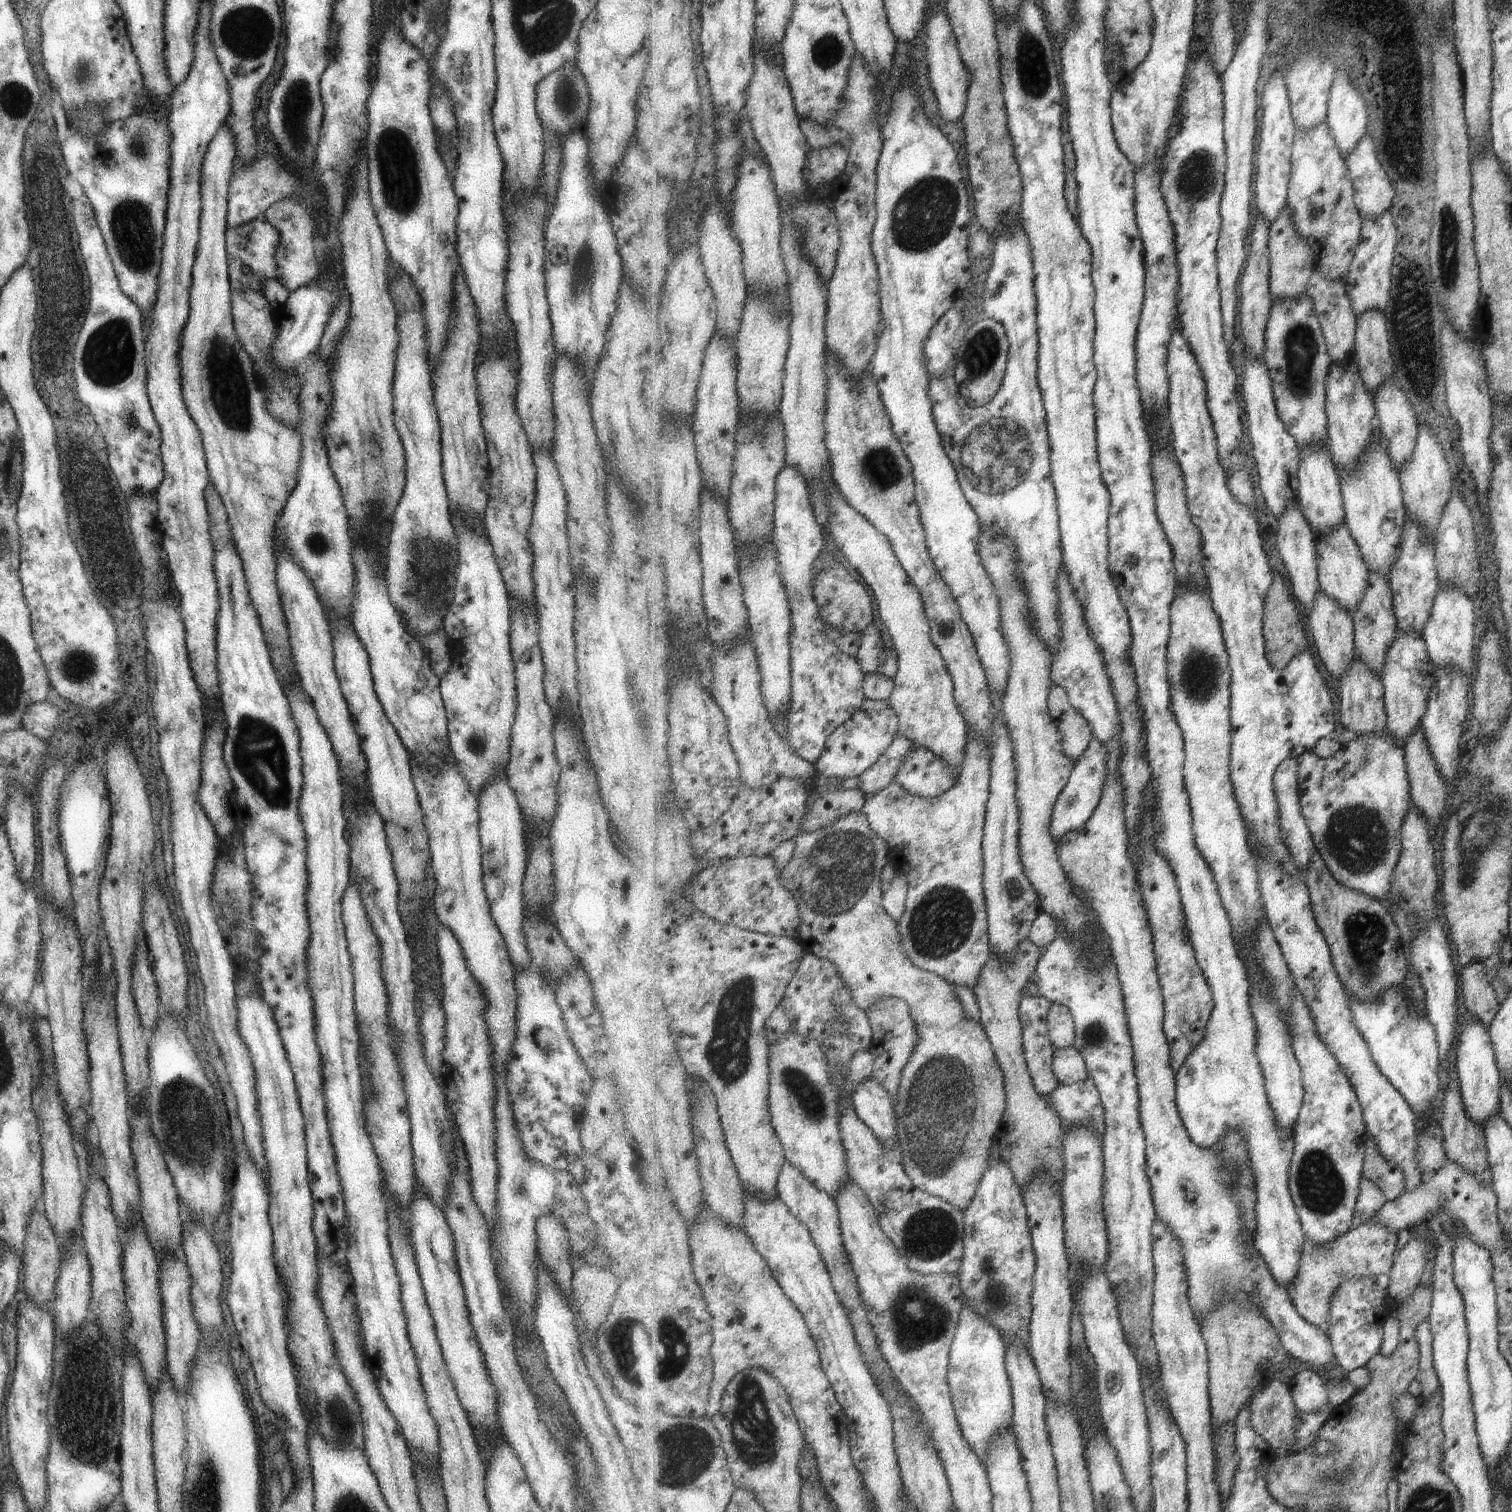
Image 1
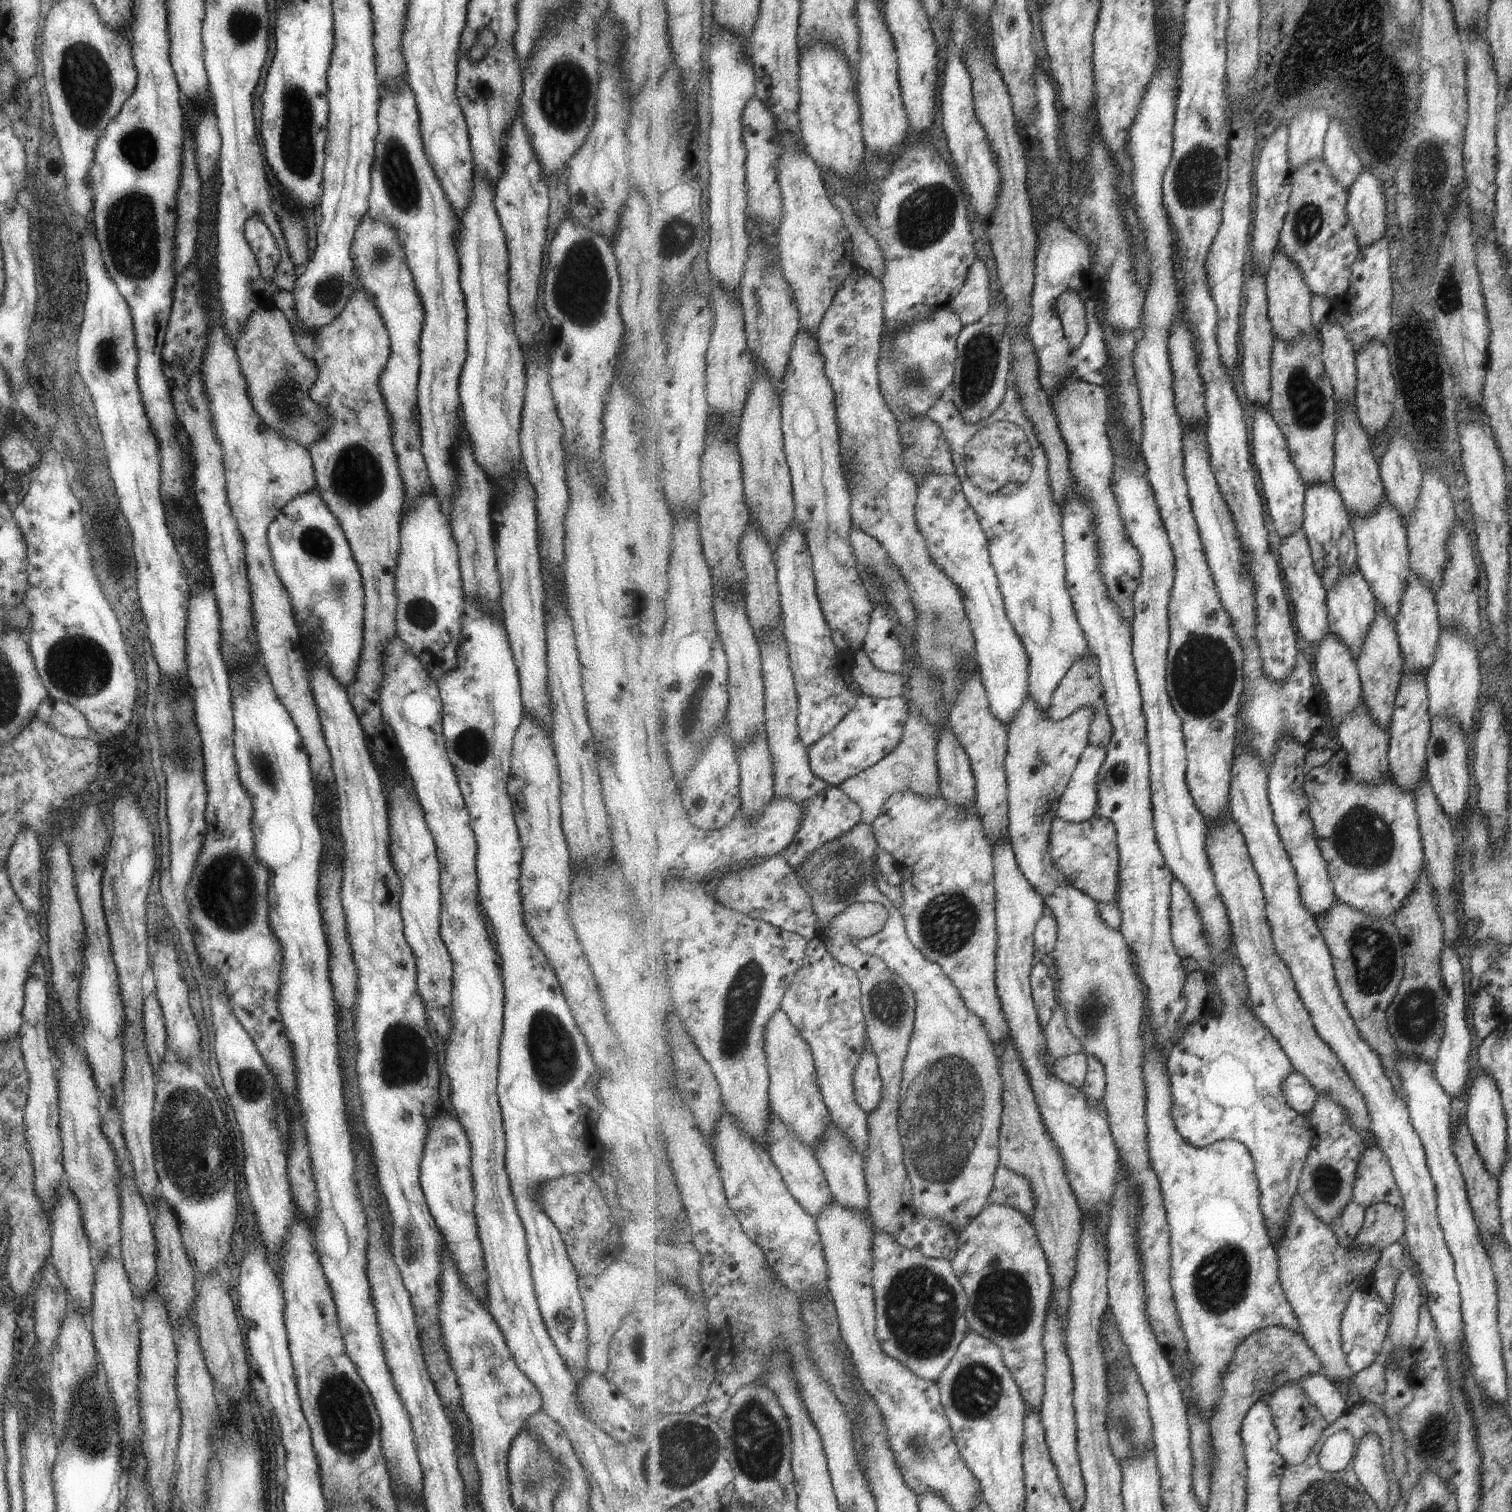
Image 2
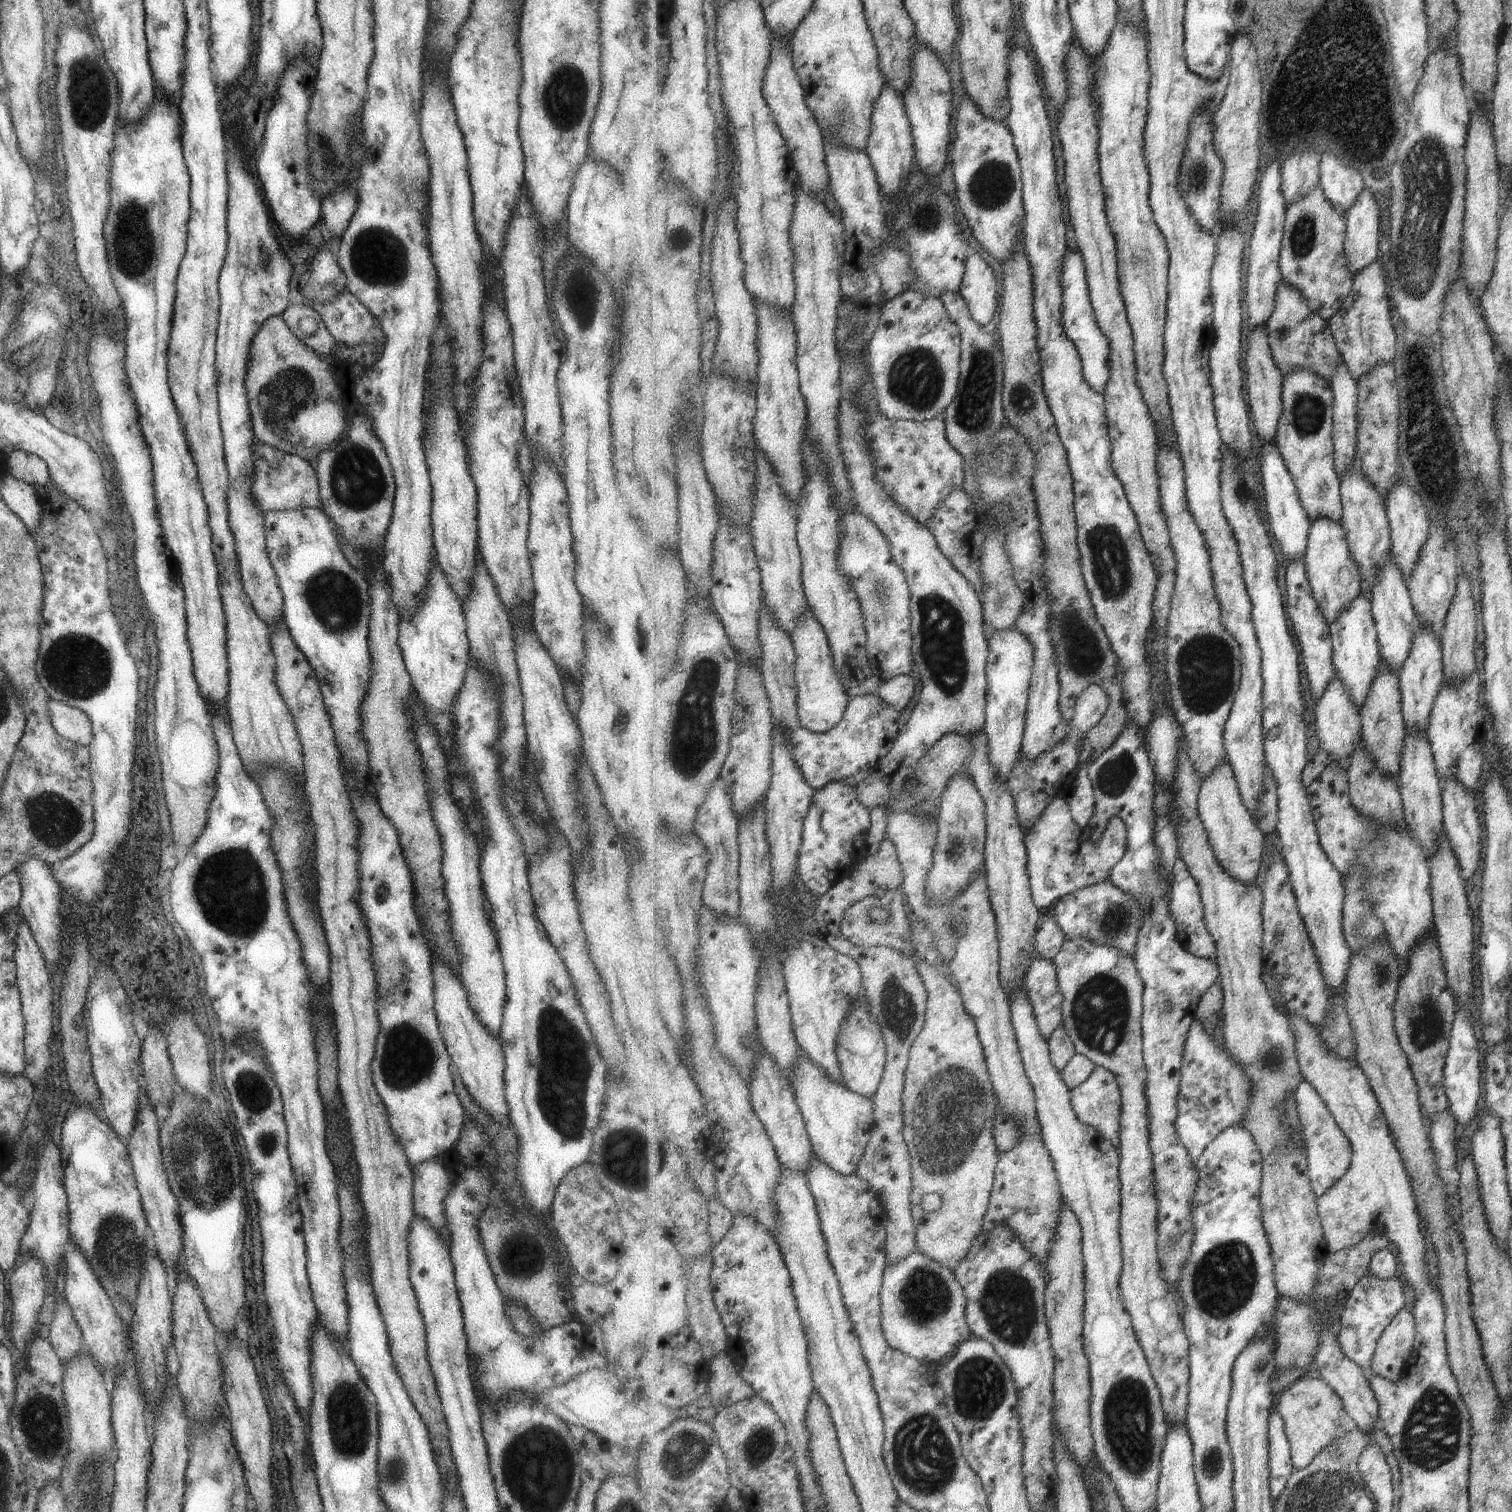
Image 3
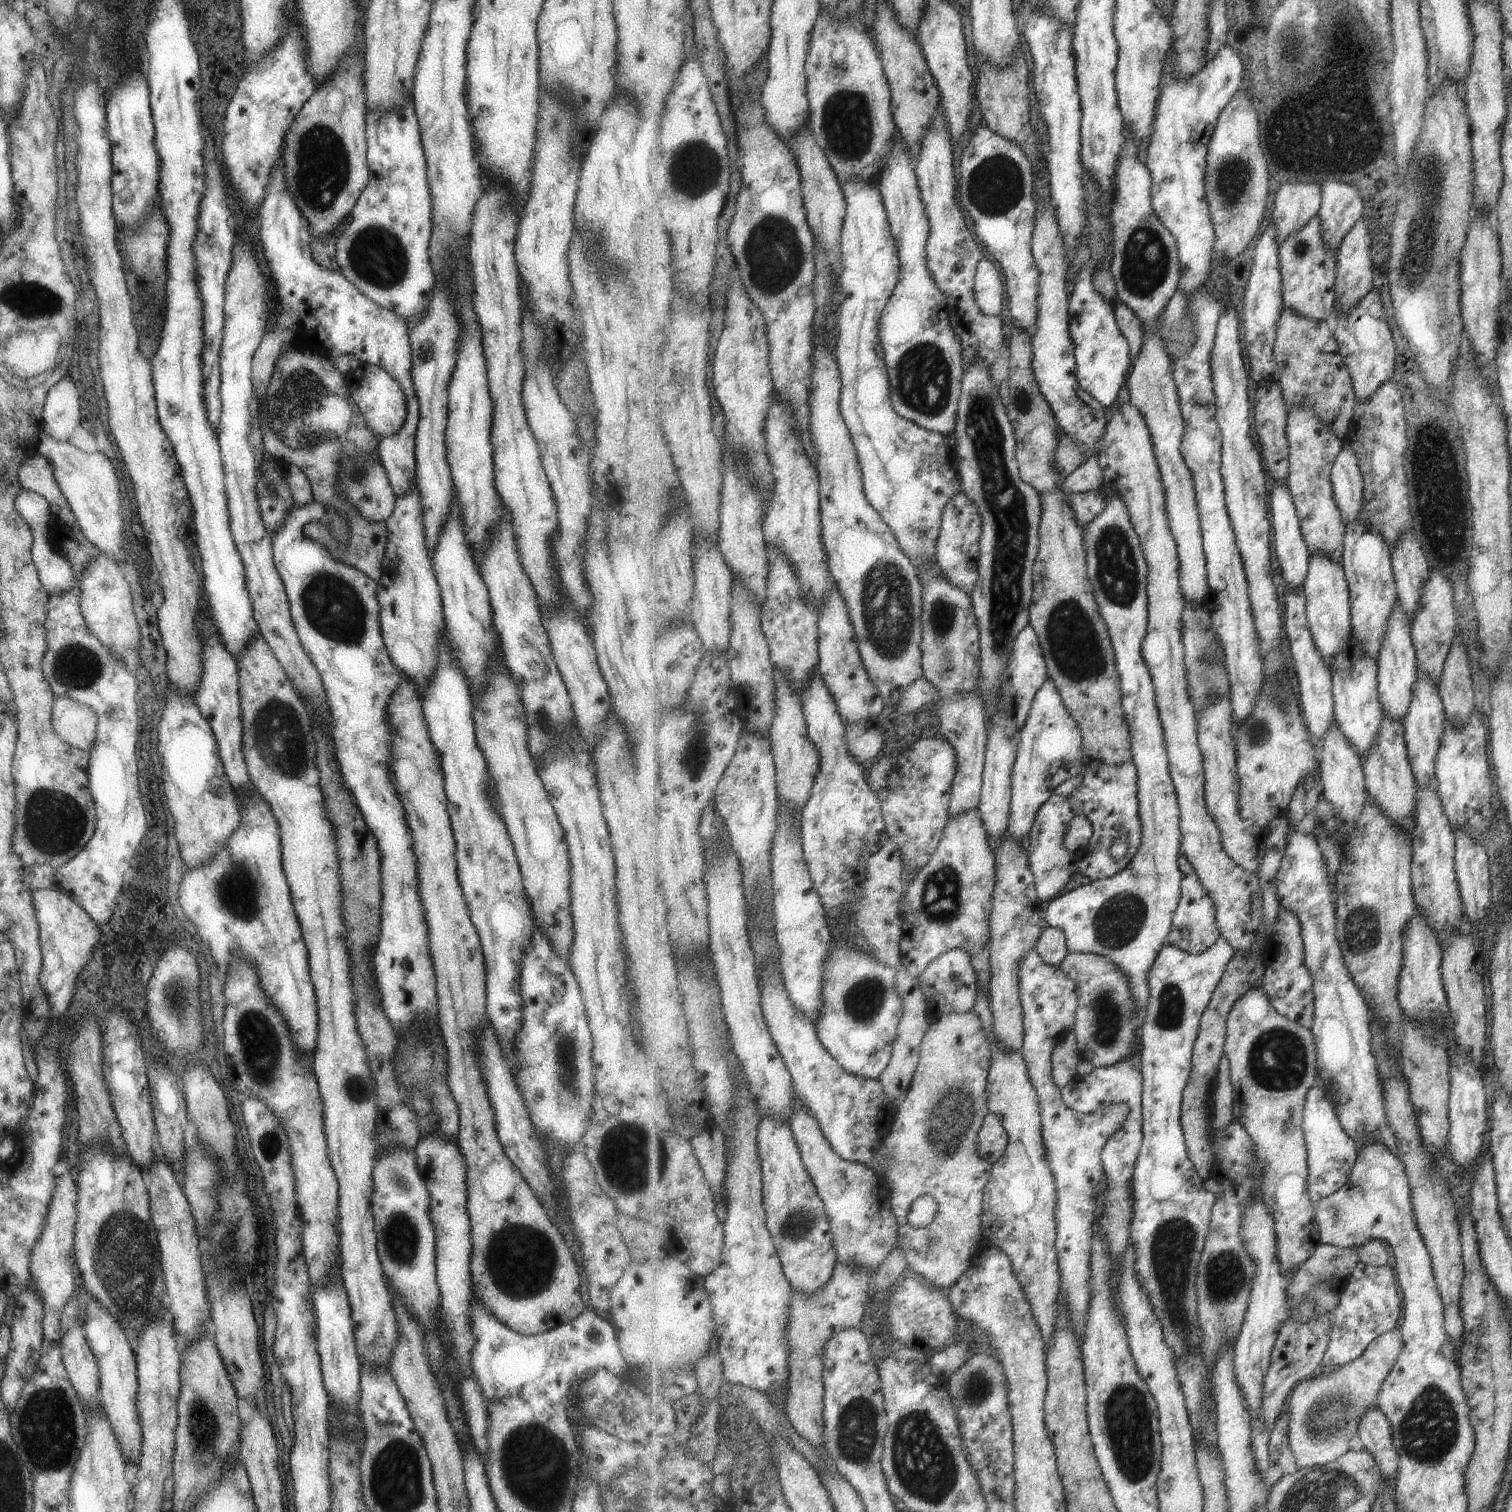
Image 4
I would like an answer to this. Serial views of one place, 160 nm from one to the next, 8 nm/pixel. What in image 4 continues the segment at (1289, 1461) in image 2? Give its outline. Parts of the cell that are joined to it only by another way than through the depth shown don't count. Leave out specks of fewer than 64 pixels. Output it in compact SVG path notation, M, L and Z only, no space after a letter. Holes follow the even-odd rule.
M1400 1328L1393 1332L1388 1331L1375 1339L1358 1359L1336 1367L1330 1374L1323 1372L1299 1383L1287 1402L1290 1421L1288 1442L1299 1469L1308 1468L1310 1470L1326 1464L1333 1464L1339 1460L1340 1456L1353 1452L1351 1444L1355 1444L1355 1436L1358 1436L1360 1423L1369 1411L1375 1407L1378 1408L1378 1398L1382 1394L1383 1382L1389 1376L1389 1372L1393 1370L1397 1359L1401 1356L1401 1348L1403 1347L1404 1342Z

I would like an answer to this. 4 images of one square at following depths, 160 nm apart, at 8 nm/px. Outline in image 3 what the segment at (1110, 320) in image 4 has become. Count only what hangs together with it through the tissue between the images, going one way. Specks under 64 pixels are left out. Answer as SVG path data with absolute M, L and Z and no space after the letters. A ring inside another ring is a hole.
M1079 249L1068 252L1063 267L1062 287L1064 288L1063 328L1065 336L1075 344L1082 357L1084 376L1087 383L1099 392L1105 393L1105 388L1111 377L1109 362L1109 340L1101 332L1095 318L1094 306L1090 297L1090 285L1087 280L1086 264Z

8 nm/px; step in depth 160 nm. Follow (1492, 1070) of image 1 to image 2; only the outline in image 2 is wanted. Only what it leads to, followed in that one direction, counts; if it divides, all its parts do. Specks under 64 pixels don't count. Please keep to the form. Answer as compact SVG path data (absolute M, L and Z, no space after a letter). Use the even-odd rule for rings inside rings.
M1477 1070L1474 1083L1471 1084L1464 1100L1466 1102L1465 1124L1473 1137L1474 1147L1479 1148L1478 1156L1483 1156L1482 1163L1487 1164L1486 1171L1498 1180L1506 1157L1506 1122L1500 1096L1492 1078Z

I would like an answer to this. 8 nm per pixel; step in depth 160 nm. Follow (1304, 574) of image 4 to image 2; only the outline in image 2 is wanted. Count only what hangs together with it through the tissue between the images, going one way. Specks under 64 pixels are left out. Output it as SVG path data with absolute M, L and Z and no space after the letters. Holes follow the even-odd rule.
M1256 406L1252 426L1252 447L1255 464L1263 479L1264 495L1267 497L1268 514L1281 539L1293 536L1304 528L1306 518L1306 492L1309 486L1302 479L1291 458L1290 448L1282 428L1276 423L1268 409Z

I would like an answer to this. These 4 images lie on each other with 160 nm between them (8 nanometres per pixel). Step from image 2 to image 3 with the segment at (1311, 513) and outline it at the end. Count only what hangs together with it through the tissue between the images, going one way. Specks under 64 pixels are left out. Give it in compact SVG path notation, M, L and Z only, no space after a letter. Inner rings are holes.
M1319 518L1310 522L1310 536L1306 551L1305 563L1307 576L1313 588L1313 594L1317 598L1319 610L1323 612L1329 625L1335 623L1337 616L1345 610L1347 604L1351 604L1363 588L1361 572L1351 556L1351 546L1347 540L1347 530L1342 522L1333 522L1329 518Z

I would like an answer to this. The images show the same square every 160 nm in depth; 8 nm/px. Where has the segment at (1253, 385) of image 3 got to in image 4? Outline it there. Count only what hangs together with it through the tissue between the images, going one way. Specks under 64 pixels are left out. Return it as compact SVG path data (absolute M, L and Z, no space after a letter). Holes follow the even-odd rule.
M1272 381L1257 386L1255 430L1263 448L1263 458L1267 460L1268 470L1277 483L1287 483L1290 478L1290 440L1286 431L1289 414L1289 406L1279 382Z

